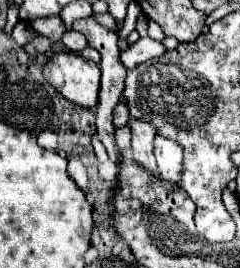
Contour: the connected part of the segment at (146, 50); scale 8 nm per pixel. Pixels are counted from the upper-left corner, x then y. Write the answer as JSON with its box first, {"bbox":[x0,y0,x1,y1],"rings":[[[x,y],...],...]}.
{"bbox":[119,37,165,71],"rings":[[[143,37],[137,43],[129,45],[125,51],[121,51],[119,57],[121,57],[121,65],[125,65],[125,69],[129,71],[149,59],[161,57],[161,53],[165,53],[165,47],[161,41],[153,41],[149,37]]]}

